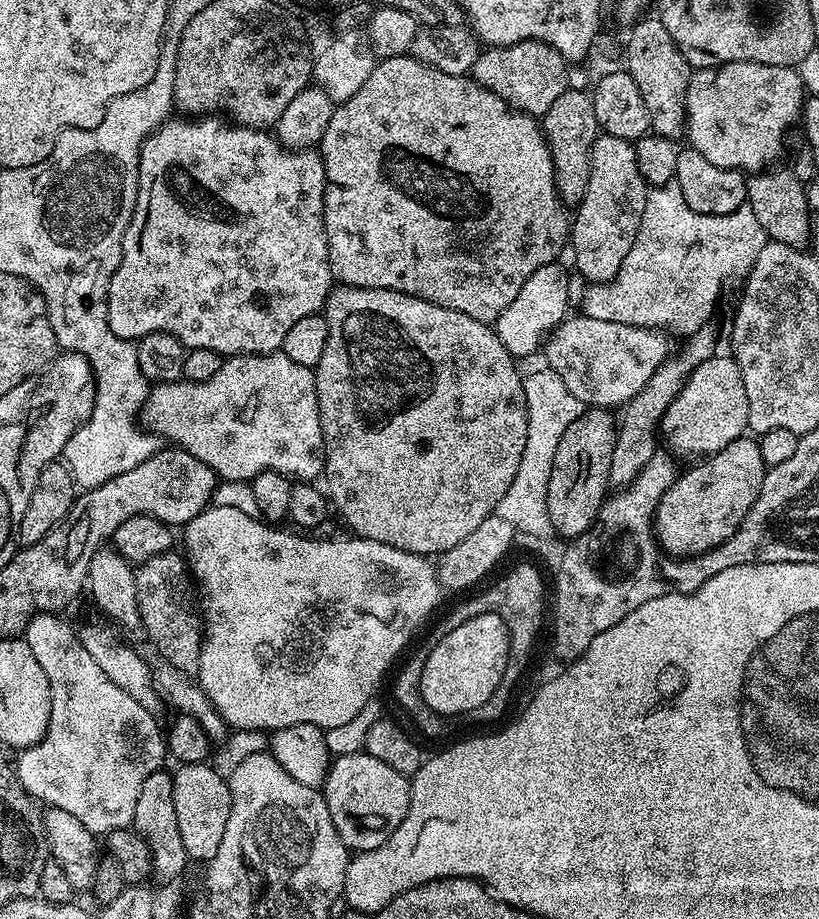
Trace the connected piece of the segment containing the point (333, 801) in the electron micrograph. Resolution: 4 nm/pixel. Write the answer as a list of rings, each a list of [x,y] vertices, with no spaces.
[[[363,750],[335,757],[329,763],[322,791],[342,842],[357,853],[382,846],[406,818],[412,801],[409,777]]]

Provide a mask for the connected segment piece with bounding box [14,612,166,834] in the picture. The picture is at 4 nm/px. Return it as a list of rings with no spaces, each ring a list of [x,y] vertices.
[[[41,612],[33,616],[22,633],[22,639],[30,646],[30,654],[38,658],[38,666],[46,673],[46,682],[50,682],[50,722],[44,737],[33,748],[25,748],[17,755],[20,757],[14,760],[14,771],[33,800],[74,814],[93,834],[107,834],[131,825],[142,782],[165,767],[166,736],[161,725],[160,728],[156,725],[157,717],[153,713],[138,706],[126,690],[106,678],[98,662],[94,662],[86,646],[82,646],[77,629],[71,628],[62,617]]]

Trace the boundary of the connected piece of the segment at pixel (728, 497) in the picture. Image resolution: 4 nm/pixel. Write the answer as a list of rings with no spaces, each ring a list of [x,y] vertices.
[[[748,434],[693,464],[689,472],[681,471],[662,494],[654,517],[657,544],[677,558],[697,556],[729,540],[754,506],[766,471],[759,439]]]

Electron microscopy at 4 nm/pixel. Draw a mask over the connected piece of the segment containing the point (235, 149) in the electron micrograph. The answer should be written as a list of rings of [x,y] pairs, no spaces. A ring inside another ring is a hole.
[[[212,114],[180,119],[184,120],[169,118],[152,129],[140,148],[140,157],[136,160],[136,201],[122,242],[122,258],[110,278],[108,287],[110,330],[118,338],[133,342],[139,342],[151,332],[165,332],[177,336],[185,349],[214,350],[222,358],[266,356],[281,351],[290,326],[294,326],[294,322],[301,318],[317,315],[334,287],[324,229],[324,187],[328,185],[328,179],[319,151],[286,148],[271,131],[248,128]]]

